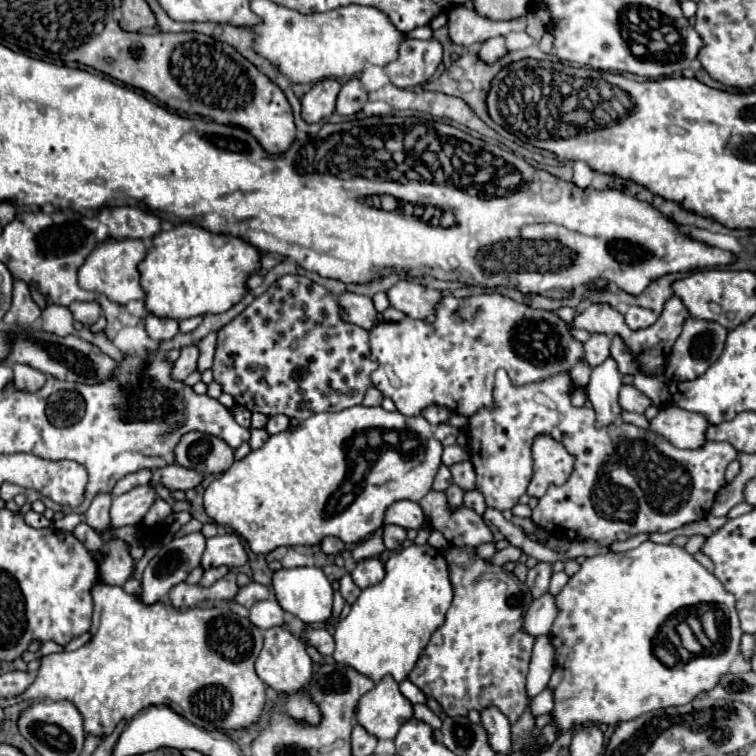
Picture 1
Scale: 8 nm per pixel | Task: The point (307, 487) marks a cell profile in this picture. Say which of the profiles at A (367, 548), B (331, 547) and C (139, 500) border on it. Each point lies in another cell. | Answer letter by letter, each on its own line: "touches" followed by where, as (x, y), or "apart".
A: touches (366, 537)
B: touches (336, 537)
C: apart

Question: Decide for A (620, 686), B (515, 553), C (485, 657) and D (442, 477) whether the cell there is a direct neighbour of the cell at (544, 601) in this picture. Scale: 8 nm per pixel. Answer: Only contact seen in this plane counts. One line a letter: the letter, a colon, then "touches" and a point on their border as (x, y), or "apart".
A: touches (556, 614)
B: apart
C: touches (523, 622)
D: apart

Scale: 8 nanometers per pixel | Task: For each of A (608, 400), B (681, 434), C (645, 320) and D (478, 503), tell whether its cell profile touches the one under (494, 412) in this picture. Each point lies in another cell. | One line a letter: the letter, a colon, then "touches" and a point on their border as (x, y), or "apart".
A: touches (595, 420)
B: touches (675, 445)
C: apart
D: touches (483, 496)

